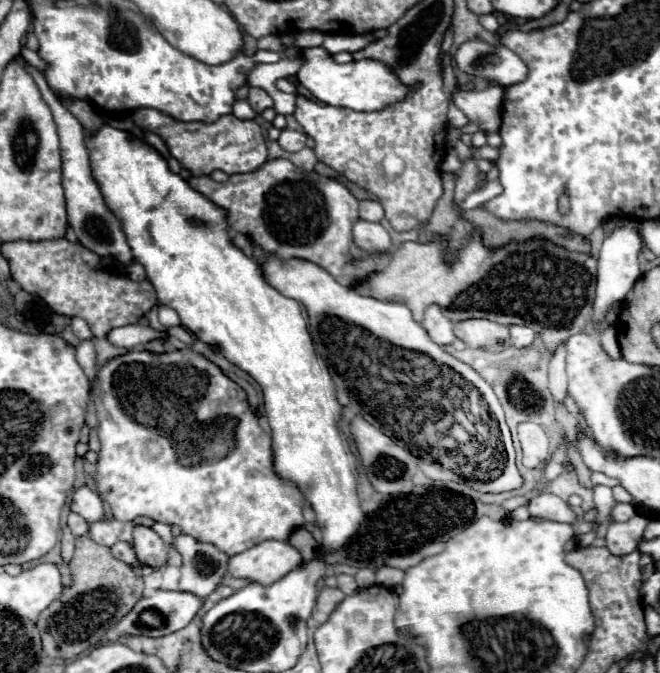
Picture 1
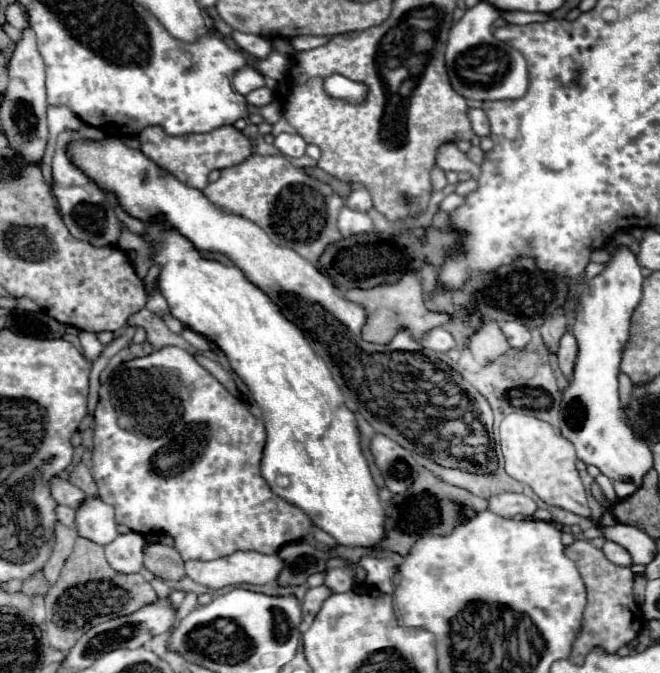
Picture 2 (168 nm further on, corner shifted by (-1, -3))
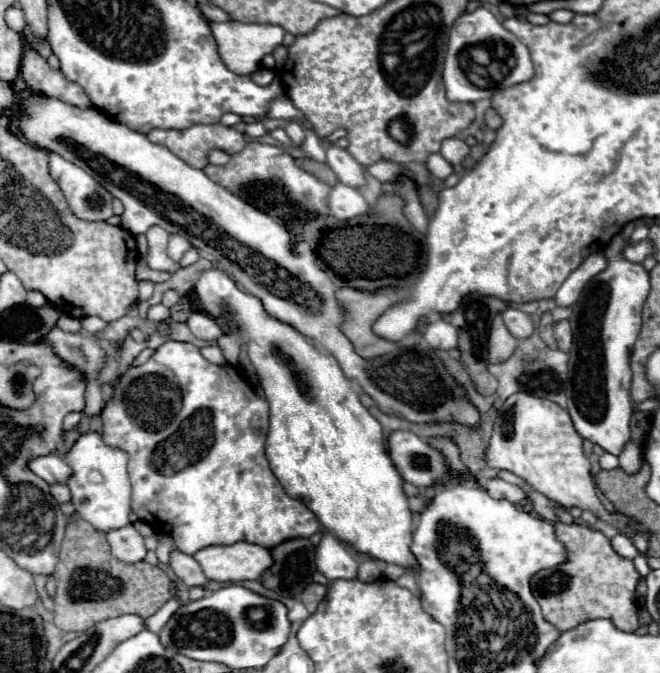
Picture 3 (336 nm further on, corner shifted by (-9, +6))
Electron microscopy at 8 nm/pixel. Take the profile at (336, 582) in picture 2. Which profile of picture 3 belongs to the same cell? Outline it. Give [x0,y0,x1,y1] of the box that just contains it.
[315,531,359,579]

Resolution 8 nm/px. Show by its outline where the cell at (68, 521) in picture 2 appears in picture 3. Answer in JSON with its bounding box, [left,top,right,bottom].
[49,483,71,503]

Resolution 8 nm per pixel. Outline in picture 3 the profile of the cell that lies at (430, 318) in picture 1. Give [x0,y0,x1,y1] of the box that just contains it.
[423,319,457,351]

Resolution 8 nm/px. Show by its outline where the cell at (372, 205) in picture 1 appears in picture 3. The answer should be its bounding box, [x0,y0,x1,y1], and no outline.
[325,145,365,187]

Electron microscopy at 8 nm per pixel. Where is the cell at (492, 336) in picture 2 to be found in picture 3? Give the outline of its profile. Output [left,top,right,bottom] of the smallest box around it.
[489,315,519,363]

